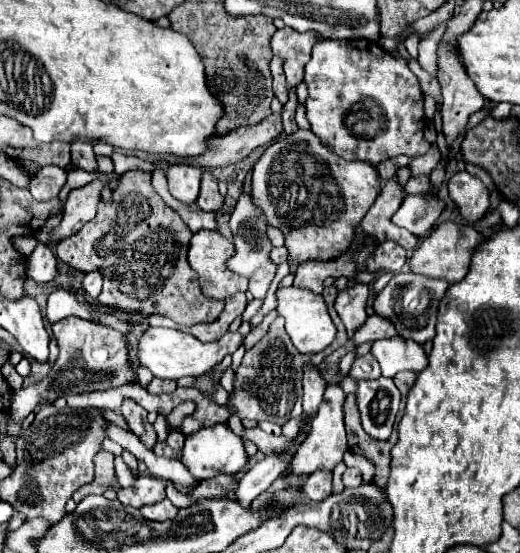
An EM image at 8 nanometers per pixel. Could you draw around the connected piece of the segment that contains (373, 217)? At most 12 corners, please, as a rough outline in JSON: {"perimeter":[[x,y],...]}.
{"perimeter":[[383,180],[377,202],[361,220],[379,242],[395,240],[405,250],[417,236],[391,224],[403,202],[397,180]]}

